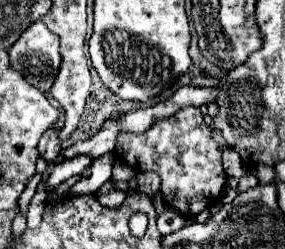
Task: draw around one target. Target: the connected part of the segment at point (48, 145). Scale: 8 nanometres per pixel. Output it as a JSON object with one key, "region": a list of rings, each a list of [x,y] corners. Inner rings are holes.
{"region":[[[46,130],[42,134],[42,140],[38,142],[38,152],[40,156],[50,164],[54,166],[58,162],[58,156],[60,156],[60,142],[58,142],[58,130]]]}

